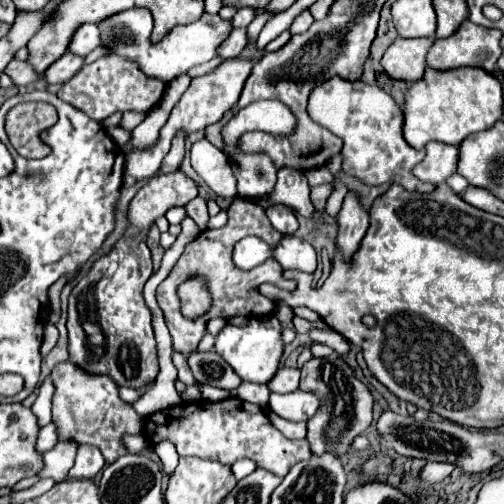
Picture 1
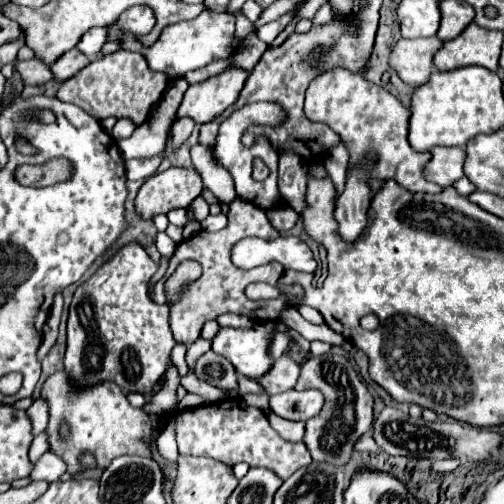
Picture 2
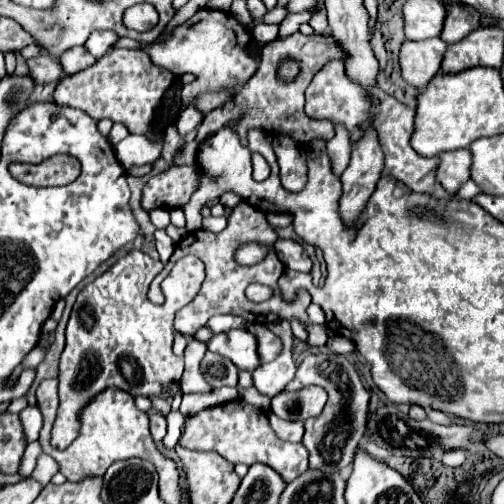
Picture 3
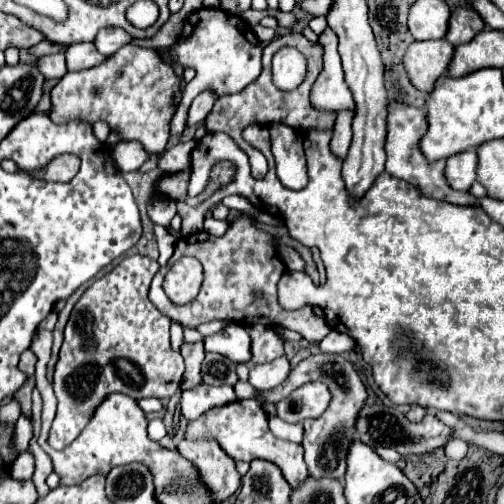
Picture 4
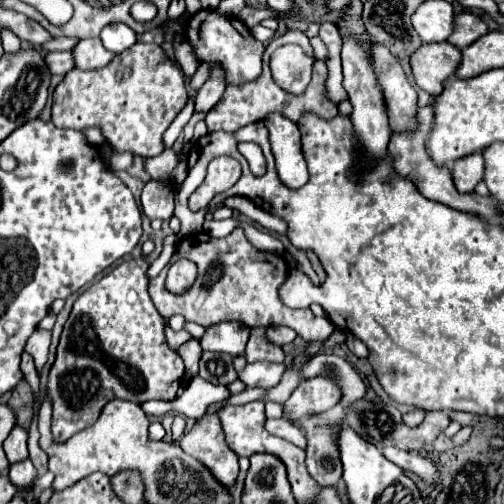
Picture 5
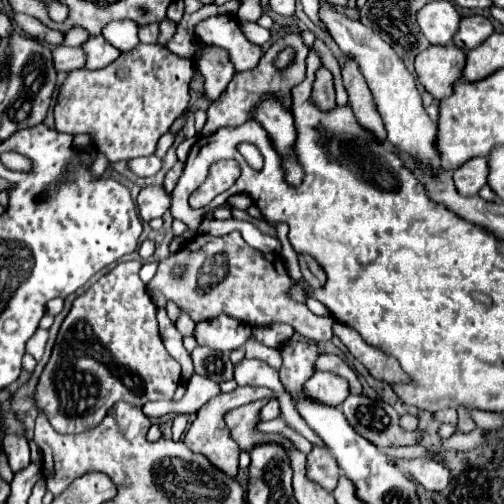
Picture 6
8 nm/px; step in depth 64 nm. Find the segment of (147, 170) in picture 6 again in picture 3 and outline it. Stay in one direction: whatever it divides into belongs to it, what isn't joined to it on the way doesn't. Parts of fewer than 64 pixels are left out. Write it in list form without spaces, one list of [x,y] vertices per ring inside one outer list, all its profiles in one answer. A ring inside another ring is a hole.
[[[196,142],[184,144],[184,146],[174,154],[172,164],[174,164],[174,166],[192,166],[192,164],[194,164],[194,158],[196,158],[196,148],[198,148]]]

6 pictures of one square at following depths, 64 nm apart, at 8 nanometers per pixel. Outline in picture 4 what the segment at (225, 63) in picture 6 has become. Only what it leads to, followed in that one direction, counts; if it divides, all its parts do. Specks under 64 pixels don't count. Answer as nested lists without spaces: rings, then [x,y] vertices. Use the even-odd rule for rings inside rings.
[[[204,90],[204,92],[200,92],[200,94],[194,98],[192,106],[190,106],[188,124],[190,124],[190,126],[194,126],[194,124],[202,122],[202,120],[208,116],[208,112],[212,110],[214,102],[216,102],[216,94],[214,94],[212,90]]]

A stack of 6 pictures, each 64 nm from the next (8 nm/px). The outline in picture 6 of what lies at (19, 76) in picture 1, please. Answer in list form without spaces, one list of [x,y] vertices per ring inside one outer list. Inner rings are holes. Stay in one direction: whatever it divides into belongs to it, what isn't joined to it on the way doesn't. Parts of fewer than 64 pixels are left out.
[[[58,46],[54,50],[54,64],[58,72],[72,72],[78,68],[84,68],[86,64],[86,54],[82,46],[72,48],[72,46]]]

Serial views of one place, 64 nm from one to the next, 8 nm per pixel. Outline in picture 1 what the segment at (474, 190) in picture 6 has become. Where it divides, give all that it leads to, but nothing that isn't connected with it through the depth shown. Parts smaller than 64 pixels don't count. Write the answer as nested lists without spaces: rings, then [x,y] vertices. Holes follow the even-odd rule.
[[[428,144],[426,158],[416,166],[416,176],[422,182],[442,184],[452,174],[456,174],[458,164],[458,146],[448,144]]]

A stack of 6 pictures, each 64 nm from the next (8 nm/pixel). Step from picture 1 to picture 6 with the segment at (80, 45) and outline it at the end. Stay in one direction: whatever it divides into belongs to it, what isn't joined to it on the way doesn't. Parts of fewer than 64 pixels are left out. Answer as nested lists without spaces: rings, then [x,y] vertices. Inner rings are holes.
[[[120,20],[112,22],[102,30],[102,36],[120,52],[132,50],[140,40],[138,40],[138,24],[134,20]]]

